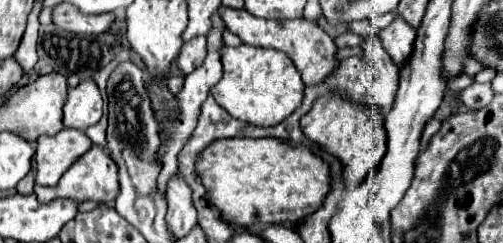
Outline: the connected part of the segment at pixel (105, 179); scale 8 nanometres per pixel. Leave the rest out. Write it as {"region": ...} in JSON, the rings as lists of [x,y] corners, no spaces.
{"region":[[[93,145],[87,153],[83,153],[81,159],[77,159],[67,173],[63,173],[63,177],[59,179],[59,183],[55,187],[37,187],[37,197],[39,201],[47,203],[51,199],[57,199],[57,197],[71,197],[71,199],[77,199],[77,201],[89,201],[89,199],[95,199],[95,201],[111,201],[117,197],[119,193],[119,181],[117,181],[117,165],[115,161],[111,159],[111,155],[105,151],[105,147],[101,145]]]}

